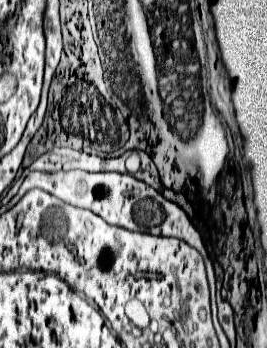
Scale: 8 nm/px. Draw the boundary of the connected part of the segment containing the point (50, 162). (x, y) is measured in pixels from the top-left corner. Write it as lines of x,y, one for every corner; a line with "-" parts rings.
54,148
50,152
46,152
44,156
40,156
30,168
36,170
46,170
46,172
58,172
58,170
72,170
72,168
80,168
86,172
126,172
126,162
128,152
118,156
118,158
98,158
92,154
86,154
82,150
72,150
72,148

